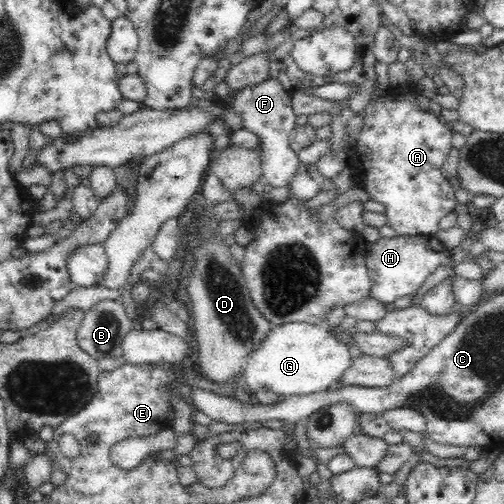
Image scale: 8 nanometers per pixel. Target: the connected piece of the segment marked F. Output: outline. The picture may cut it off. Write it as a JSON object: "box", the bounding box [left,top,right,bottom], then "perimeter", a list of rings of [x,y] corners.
{"box":[214,78,302,188],"perimeter":[[[270,78],[253,84],[248,91],[231,92],[224,81],[214,90],[218,95],[219,102],[228,99],[235,113],[242,117],[243,126],[258,137],[259,145],[256,149],[261,160],[264,184],[274,188],[290,188],[290,182],[292,182],[298,166],[302,163],[299,159],[299,153],[290,147],[290,141],[288,141],[290,132],[297,125],[296,115],[292,111],[290,92],[284,90],[284,87],[277,80]]]}

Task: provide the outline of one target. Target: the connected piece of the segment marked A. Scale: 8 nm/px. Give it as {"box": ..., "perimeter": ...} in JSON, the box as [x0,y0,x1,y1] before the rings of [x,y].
{"box":[351,89,458,236],"perimeter":[[[416,89],[400,94],[383,94],[382,92],[376,93],[372,96],[370,104],[366,106],[361,119],[361,129],[358,131],[357,140],[354,142],[354,146],[351,152],[351,167],[353,171],[360,177],[361,184],[360,187],[364,189],[369,194],[369,199],[374,200],[374,202],[379,202],[384,206],[384,210],[381,212],[384,215],[386,226],[390,226],[394,230],[396,236],[416,236],[418,234],[422,235],[434,235],[439,230],[440,220],[444,218],[447,214],[454,211],[454,206],[458,204],[456,199],[455,190],[450,183],[450,179],[442,175],[442,163],[448,156],[451,145],[451,134],[452,131],[448,130],[444,125],[438,121],[434,114],[420,108],[416,99],[412,97],[417,96],[418,93]]]}

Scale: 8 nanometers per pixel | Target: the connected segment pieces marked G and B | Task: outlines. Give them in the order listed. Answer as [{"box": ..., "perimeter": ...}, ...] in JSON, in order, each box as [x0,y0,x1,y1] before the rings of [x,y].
[{"box":[241,323,353,398],"perimeter":[[[287,323],[272,327],[266,340],[246,356],[241,383],[250,394],[268,390],[283,398],[316,393],[340,379],[352,357],[353,351],[338,343],[326,325]]]},{"box":[76,299,137,359],"perimeter":[[[119,299],[104,300],[85,312],[76,337],[80,349],[94,359],[122,356],[122,342],[137,324],[128,318]]]}]

